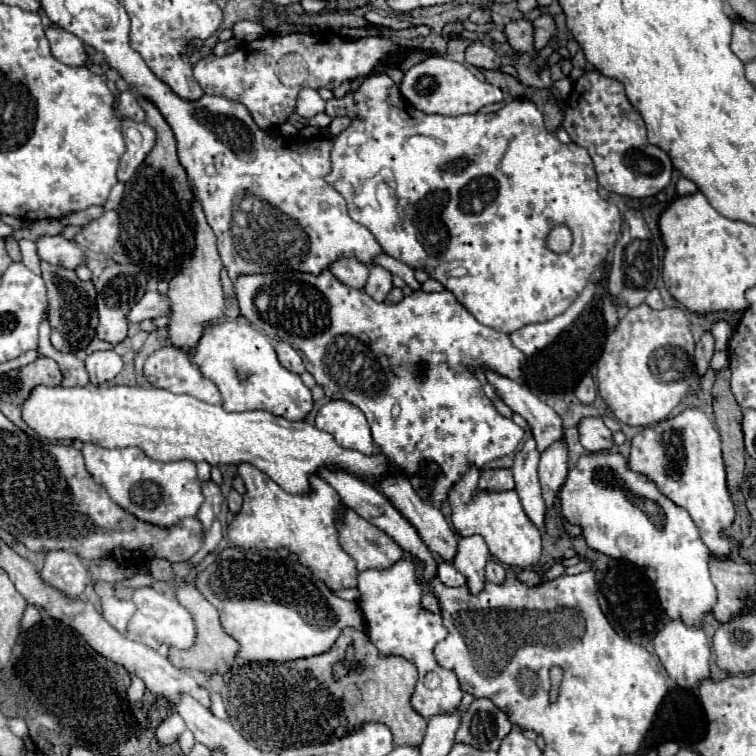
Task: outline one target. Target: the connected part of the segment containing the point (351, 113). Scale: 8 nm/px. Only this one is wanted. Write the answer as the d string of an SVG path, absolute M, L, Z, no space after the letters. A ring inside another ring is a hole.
M369 74L369 76L367 76L367 78L365 78L365 80L363 80L363 84L361 84L361 86L359 86L359 88L357 88L357 90L355 90L355 92L347 92L347 94L345 94L345 96L343 96L343 98L331 98L331 100L327 100L327 106L325 106L325 114L327 114L327 116L331 116L331 118L335 118L335 116L347 116L347 118L349 118L349 120L351 120L351 124L349 124L349 128L345 128L345 130L343 130L343 132L341 132L341 134L339 134L339 136L337 136L337 138L335 138L335 140L333 140L333 148L331 148L331 154L333 154L333 172L331 172L331 174L333 174L333 188L337 188L337 190L339 190L339 192L341 192L341 196L343 196L343 198L345 198L345 200L347 200L347 204L349 204L349 214L351 214L351 218L353 218L353 220L355 220L355 222L359 222L359 224L363 224L363 226L367 226L367 228L369 228L369 230L371 230L371 232L373 232L373 236L375 236L375 238L377 238L377 242L379 242L379 246L381 246L381 248L383 248L383 252L385 252L385 254L389 254L389 256L391 256L391 258L395 258L395 260L401 260L401 262L403 262L403 264L407 264L407 266L411 266L411 268L413 268L413 270L425 270L425 272L427 272L427 274L429 274L429 276L431 276L431 278L435 278L435 280L437 280L437 282L441 282L441 284L443 284L443 286L445 286L445 288L447 288L447 290L451 290L451 292L453 292L453 294L455 294L455 296L457 296L457 300L461 300L461 304L465 304L465 308L469 308L469 312L473 312L473 316L477 316L477 320L479 320L479 322L481 322L481 324L485 324L485 326L489 326L489 328L493 328L493 330L499 330L499 332L505 332L505 334L511 334L511 332L515 332L515 330L517 330L517 328L523 328L523 326L525 326L525 324L533 324L533 322L545 322L545 320L551 320L551 318L553 318L553 316L559 316L559 314L561 314L561 312L565 312L565 310L567 310L567 308L569 308L569 306L571 306L571 304L573 304L573 302L575 302L575 300L577 300L577 296L579 296L579 294L581 294L581 292L583 292L583 288L585 288L585 286L587 286L587 282L589 282L589 278L591 278L591 274L593 274L593 272L595 272L595 268L597 268L597 264L601 264L601 262L603 262L603 260L605 260L605 258L607 258L607 254L609 254L609 250L611 250L611 248L613 248L613 244L615 244L615 240L617 240L617 234L619 234L619 232L621 232L621 214L619 214L619 208L617 208L617 206L615 206L615 204L612 204L612 203L610 203L610 202L609 202L609 201L608 201L608 200L604 200L604 199L603 199L603 198L601 198L601 196L599 196L599 192L597 192L597 186L599 186L599 184L597 184L597 176L595 176L595 170L593 170L593 162L591 162L591 158L589 158L589 154L587 154L587 150L585 150L585 148L581 148L581 146L577 146L577 144L573 144L573 142L571 142L571 144L563 144L563 142L559 142L559 140L557 140L557 138L555 138L555 136L553 136L553 134L549 134L549 132L547 132L547 130L545 130L545 126L543 126L543 116L541 116L541 112L539 112L539 110L537 110L537 106L535 106L535 104L533 104L533 102L529 102L529 100L511 100L511 102L509 102L509 104L505 104L505 106L503 106L503 108L501 108L501 110L499 110L499 112L493 112L493 114L483 114L483 112L477 112L477 114L463 114L463 116L439 116L439 114L423 114L423 112L419 112L419 110L415 110L415 108L413 108L413 106L409 106L409 104L407 104L407 102L405 102L405 98L403 98L403 96L401 96L401 92L399 92L399 88L397 88L397 86L395 86L395 82L393 82L393 80L391 80L391 78L389 78L389 76L387 76L387 74ZM383 168L387 168L387 170L389 170L389 174L391 174L391 176L393 176L393 182L391 182L391 186L387 186L387 190L389 190L389 200L383 200L383 202L379 202L379 200L373 200L373 202L369 202L369 196L371 196L371 192L365 192L365 188L361 188L361 186L363 186L363 184L365 184L365 182L369 182L369 180L373 180L373 178L377 178L377 176L379 176L379 174L381 174L381 170L383 170ZM553 224L567 224L567 226L569 226L569 228L571 228L571 230L573 230L573 256L557 256L557 254L553 254L553 252L549 252L549 250L547 250L547 246L545 246L545 238L547 238L547 234L549 234L549 228L551 228L551 226L553 226ZM457 268L463 268L463 270L465 270L465 276L455 276L455 274L453 274L453 272L455 272L455 270L457 270Z

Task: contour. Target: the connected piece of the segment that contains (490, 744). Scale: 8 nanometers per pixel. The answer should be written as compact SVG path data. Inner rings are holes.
M475 698L461 718L457 742L473 744L481 750L497 750L501 740L511 732L509 716L489 698Z

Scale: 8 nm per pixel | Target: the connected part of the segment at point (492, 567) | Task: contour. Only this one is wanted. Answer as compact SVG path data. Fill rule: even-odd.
M487 562L485 578L491 584L503 584L507 580L507 574L505 574L505 568L499 562Z

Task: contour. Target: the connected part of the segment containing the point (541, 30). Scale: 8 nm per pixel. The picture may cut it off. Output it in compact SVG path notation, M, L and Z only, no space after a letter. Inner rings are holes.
M541 14L533 20L535 26L535 44L537 48L543 48L555 34L557 34L557 24L555 18L549 14Z

